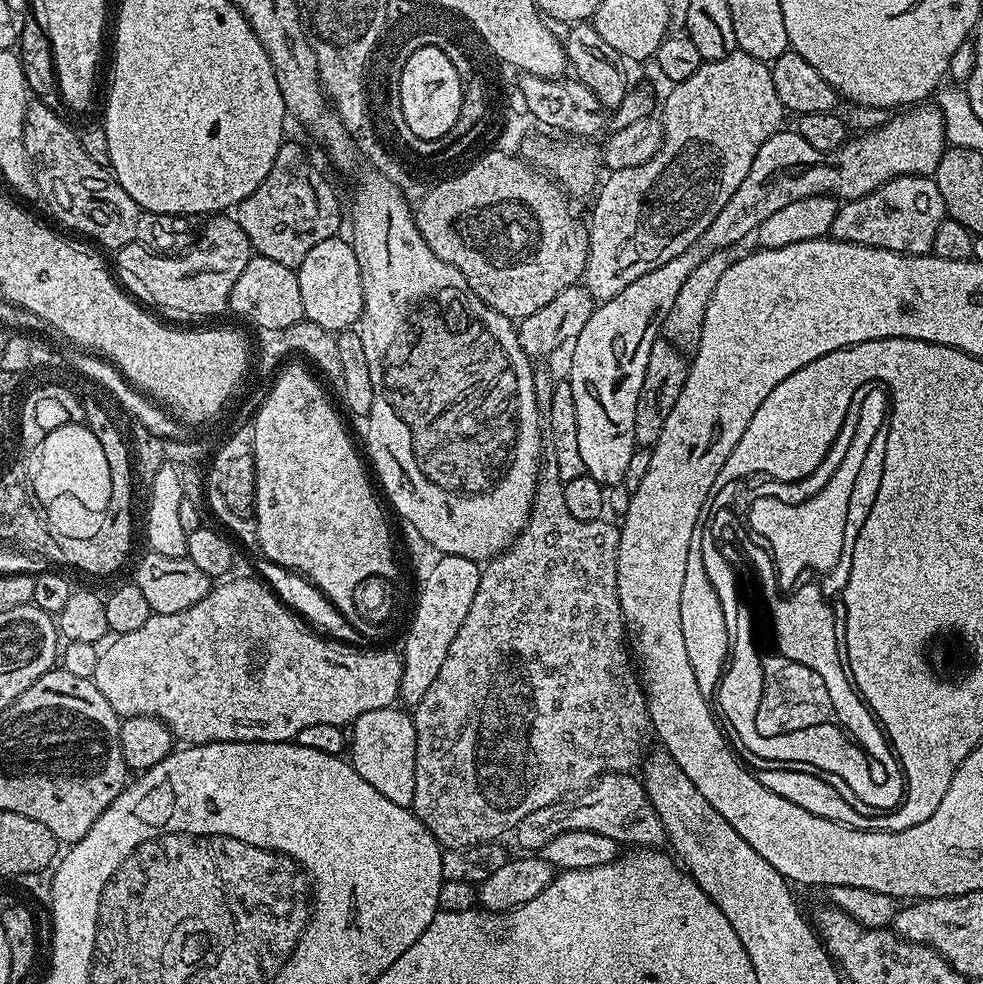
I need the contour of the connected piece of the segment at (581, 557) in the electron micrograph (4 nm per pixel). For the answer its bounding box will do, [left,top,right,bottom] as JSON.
[411,439,652,850]

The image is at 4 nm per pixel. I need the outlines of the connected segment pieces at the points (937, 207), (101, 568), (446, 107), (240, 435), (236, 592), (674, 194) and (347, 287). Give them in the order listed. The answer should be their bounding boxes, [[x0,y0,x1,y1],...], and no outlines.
[[830,176,946,256],[64,432,134,576],[401,45,463,142],[206,426,256,546],[91,579,404,745],[582,50,786,302],[296,234,364,334]]

